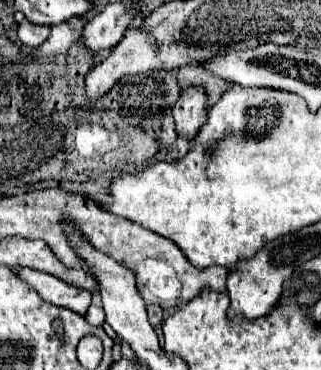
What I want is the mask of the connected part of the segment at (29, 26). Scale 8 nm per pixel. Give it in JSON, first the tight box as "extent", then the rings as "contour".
{"extent":[18,19,50,49],"contour":[[[26,19],[18,27],[18,39],[22,41],[22,45],[26,45],[30,49],[34,49],[40,43],[44,43],[46,37],[48,37],[48,33],[50,33],[48,25],[34,25],[34,23],[26,21]]]}

